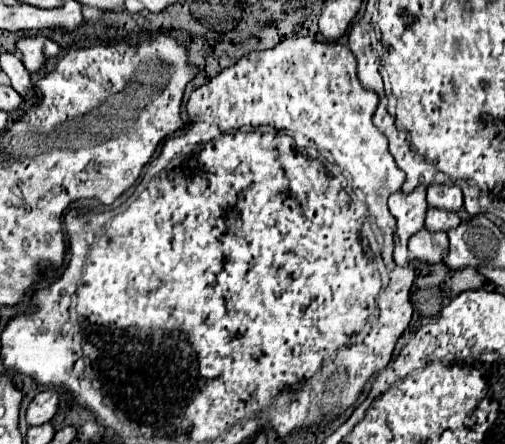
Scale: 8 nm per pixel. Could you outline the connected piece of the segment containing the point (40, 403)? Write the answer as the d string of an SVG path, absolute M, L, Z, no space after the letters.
M44 390L36 394L34 400L28 404L24 418L28 426L40 426L56 414L56 408L58 408L58 394L54 390Z

